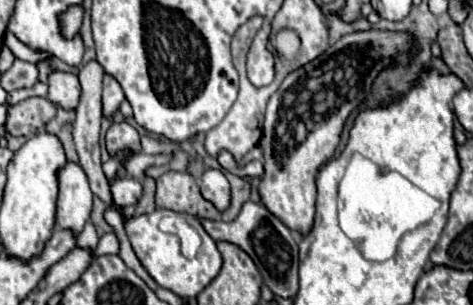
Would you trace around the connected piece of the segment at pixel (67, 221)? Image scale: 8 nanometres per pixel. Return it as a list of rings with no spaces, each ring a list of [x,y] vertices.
[[[66,163],[58,173],[60,195],[56,205],[56,225],[70,229],[74,235],[80,235],[86,219],[92,213],[92,191],[88,179],[78,163]]]

